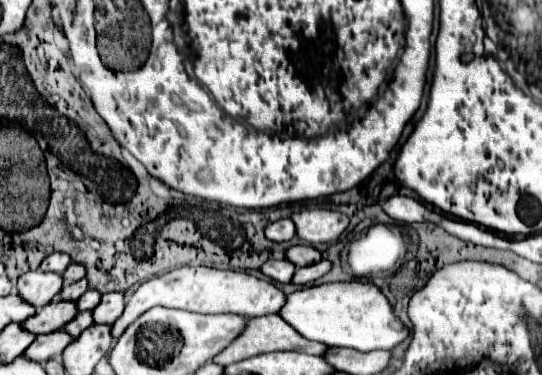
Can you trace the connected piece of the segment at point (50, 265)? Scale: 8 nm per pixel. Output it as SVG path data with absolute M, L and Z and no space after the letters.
M52 253L52 255L48 255L44 261L42 261L42 265L40 265L40 269L42 271L54 271L54 273L64 273L66 271L66 267L70 265L70 255L66 255L66 253Z

